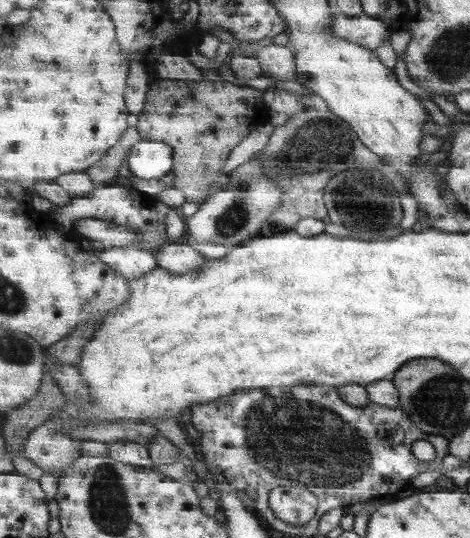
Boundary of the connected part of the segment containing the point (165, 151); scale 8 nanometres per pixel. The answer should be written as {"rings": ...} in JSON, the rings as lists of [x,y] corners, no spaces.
{"rings":[[[143,140],[130,150],[128,164],[135,177],[144,180],[162,180],[175,172],[174,148],[166,142]]]}

